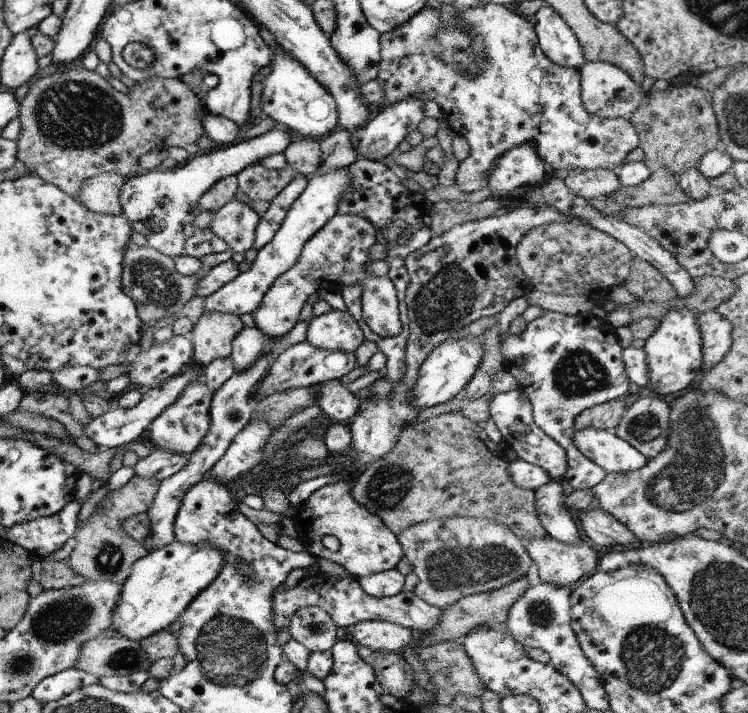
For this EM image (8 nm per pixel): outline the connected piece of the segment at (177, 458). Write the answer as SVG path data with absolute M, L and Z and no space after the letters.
M152 448L150 454L139 459L133 467L135 476L145 480L165 480L179 472L187 464L188 455L166 451L165 449Z

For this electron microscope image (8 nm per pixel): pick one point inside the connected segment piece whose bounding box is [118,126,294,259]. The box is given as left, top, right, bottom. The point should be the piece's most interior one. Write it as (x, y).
(157, 203)

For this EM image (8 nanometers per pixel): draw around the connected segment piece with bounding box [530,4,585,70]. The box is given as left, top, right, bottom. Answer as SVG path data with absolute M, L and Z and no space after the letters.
M543 4L533 16L535 34L543 54L557 66L579 70L585 62L581 46L561 17Z

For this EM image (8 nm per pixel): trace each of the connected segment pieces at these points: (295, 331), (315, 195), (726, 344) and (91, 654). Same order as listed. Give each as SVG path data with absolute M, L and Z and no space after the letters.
M298 320L297 324L283 336L277 336L274 339L268 339L263 336L263 332L257 330L257 327L243 327L239 334L233 336L231 340L231 364L234 372L243 372L259 360L259 356L265 354L277 354L280 351L287 350L298 342L305 341L305 330L309 326L309 320Z
M345 168L331 170L327 174L313 174L307 178L307 186L303 192L295 198L295 202L289 206L281 228L275 232L275 236L267 241L255 254L255 259L250 263L249 270L237 274L231 282L223 285L223 288L215 290L203 300L204 312L223 312L233 316L251 314L259 306L263 294L271 282L281 276L287 268L295 264L301 247L315 232L317 232L336 212L337 204L343 196L344 190L351 186L351 176Z
M714 310L698 315L697 328L701 337L701 375L715 368L727 354L731 344L732 324Z
M113 635L84 642L74 667L101 678L101 675L121 676L137 671L147 673L150 665L147 654L136 642Z

